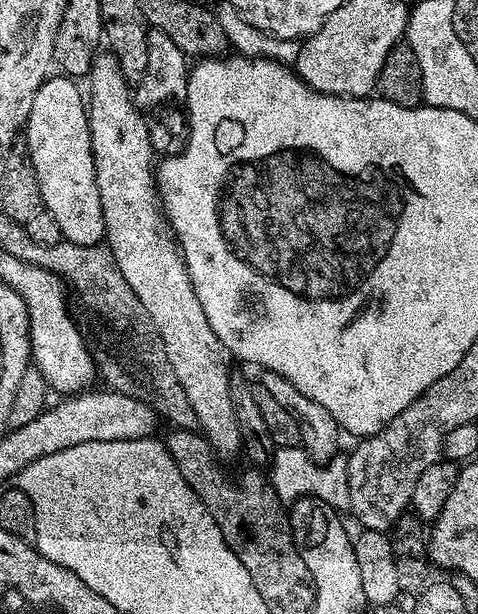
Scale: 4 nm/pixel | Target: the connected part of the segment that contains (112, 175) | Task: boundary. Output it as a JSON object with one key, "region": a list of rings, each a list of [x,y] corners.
{"region":[[[97,54],[92,62],[91,79],[92,99],[90,95],[86,106],[98,181],[98,197],[104,210],[106,245],[114,253],[114,261],[118,261],[122,277],[126,277],[130,289],[134,289],[134,293],[137,294],[138,301],[142,301],[154,329],[158,329],[158,337],[162,337],[162,345],[166,345],[166,358],[170,360],[174,373],[178,373],[178,382],[187,395],[194,415],[198,417],[199,430],[204,438],[216,450],[217,456],[239,456],[242,451],[242,433],[238,417],[234,417],[234,404],[230,401],[230,356],[225,351],[222,341],[218,341],[214,329],[210,329],[210,321],[206,321],[206,312],[202,309],[202,301],[198,301],[198,293],[194,293],[192,278],[184,263],[179,242],[173,238],[171,226],[162,210],[154,159],[152,163],[152,135],[148,132],[147,123],[149,120],[138,110],[130,84],[120,74],[120,65],[115,55]]]}

